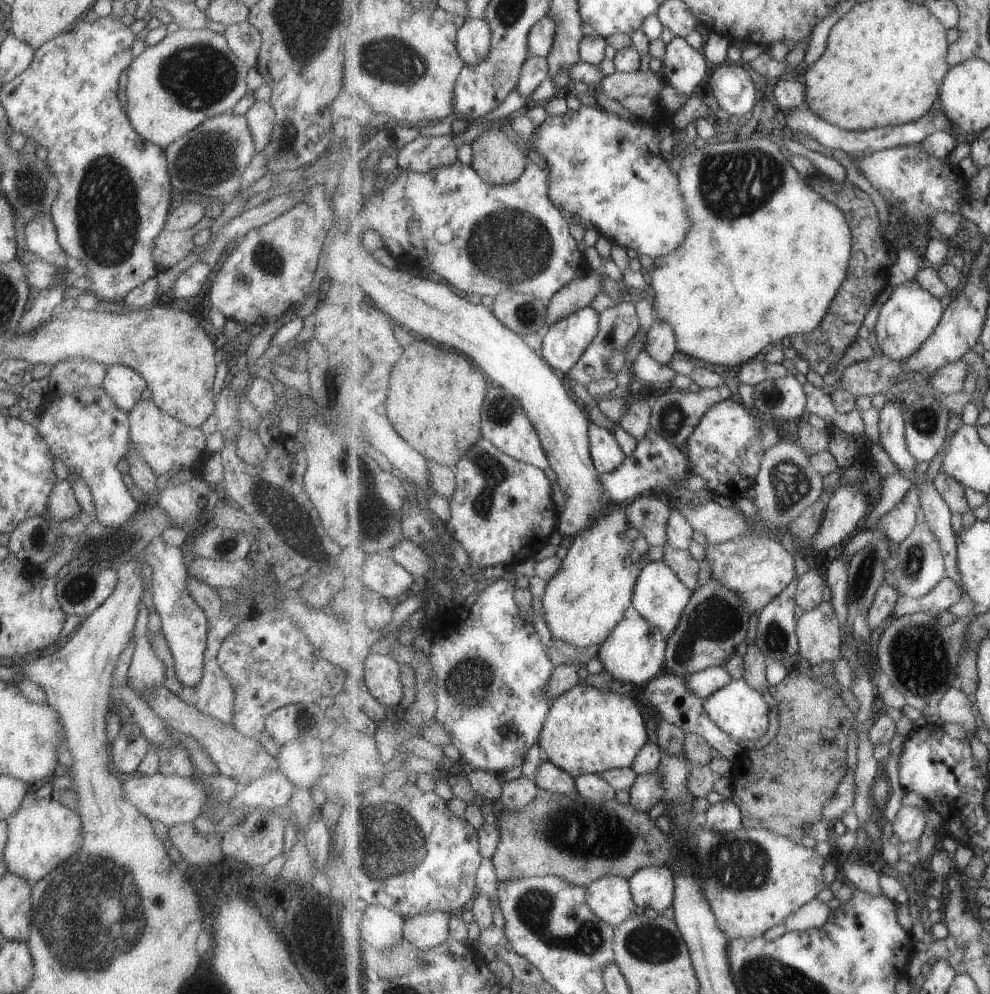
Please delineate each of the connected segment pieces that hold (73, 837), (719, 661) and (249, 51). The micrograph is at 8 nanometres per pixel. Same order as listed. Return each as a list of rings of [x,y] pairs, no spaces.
[[[29,793],[16,814],[6,818],[8,840],[4,848],[7,870],[24,878],[30,884],[42,880],[48,872],[76,855],[82,846],[82,820],[76,811],[62,806],[56,797],[36,799]]]
[[[713,574],[710,580],[695,592],[689,606],[686,608],[685,614],[682,616],[678,629],[669,639],[667,667],[680,674],[680,676],[687,678],[708,668],[727,664],[737,653],[738,646],[742,642],[746,642],[746,638],[748,638],[751,615],[750,608],[746,606],[746,598],[742,598],[738,590],[728,588],[716,574]]]
[[[245,21],[226,25],[223,35],[234,55],[246,62],[248,67],[255,67],[262,47],[259,30],[250,22]]]

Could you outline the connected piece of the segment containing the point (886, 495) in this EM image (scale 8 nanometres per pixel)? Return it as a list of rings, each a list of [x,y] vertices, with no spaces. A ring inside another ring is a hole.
[[[900,477],[883,480],[882,484],[883,497],[876,503],[877,507],[872,511],[870,516],[862,523],[862,528],[867,528],[867,526],[870,527],[872,524],[876,524],[882,516],[886,516],[890,510],[894,510],[915,486],[913,481],[905,480]]]

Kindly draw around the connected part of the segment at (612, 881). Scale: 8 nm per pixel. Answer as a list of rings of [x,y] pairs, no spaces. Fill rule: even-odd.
[[[616,875],[606,876],[588,887],[588,902],[602,920],[617,927],[629,920],[637,908],[630,879]]]

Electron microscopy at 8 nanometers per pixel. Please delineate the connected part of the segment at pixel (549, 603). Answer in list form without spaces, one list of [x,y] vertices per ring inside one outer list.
[[[621,504],[582,530],[563,560],[562,569],[548,582],[543,595],[541,612],[553,638],[582,649],[592,644],[604,645],[634,606],[638,580],[644,567],[651,563],[646,558],[650,546],[646,536],[630,525],[628,512]]]

